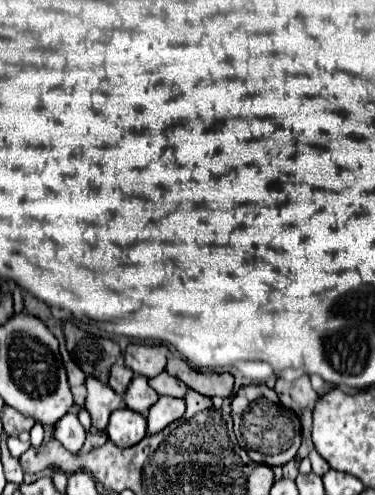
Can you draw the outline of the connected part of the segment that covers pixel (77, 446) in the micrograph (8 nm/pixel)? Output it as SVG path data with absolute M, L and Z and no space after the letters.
M67 412L55 426L53 426L53 438L57 438L67 450L79 452L85 442L85 428L77 420L77 414Z

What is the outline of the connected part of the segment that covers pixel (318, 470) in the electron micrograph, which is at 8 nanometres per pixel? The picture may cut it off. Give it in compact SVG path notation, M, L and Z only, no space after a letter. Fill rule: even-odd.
M311 450L309 452L309 460L311 460L311 466L313 466L313 472L317 474L317 476L323 476L327 470L329 470L329 464L315 452L315 450Z

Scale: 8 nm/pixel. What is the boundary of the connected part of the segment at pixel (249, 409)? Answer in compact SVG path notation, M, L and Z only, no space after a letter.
M249 384L239 388L231 402L231 418L235 424L237 442L251 460L267 466L283 466L295 458L301 444L301 424L291 410L281 406L275 390L265 384Z

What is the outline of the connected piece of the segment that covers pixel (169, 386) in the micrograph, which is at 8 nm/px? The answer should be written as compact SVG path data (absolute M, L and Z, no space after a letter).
M161 372L159 376L151 378L151 380L149 380L149 386L151 386L157 394L165 394L165 396L173 396L173 398L183 398L185 392L187 392L187 386L185 386L181 380L169 376L167 372Z

